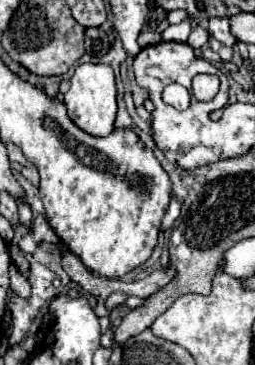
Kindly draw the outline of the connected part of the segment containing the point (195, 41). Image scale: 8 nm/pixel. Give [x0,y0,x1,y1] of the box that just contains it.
[189,27,209,49]

